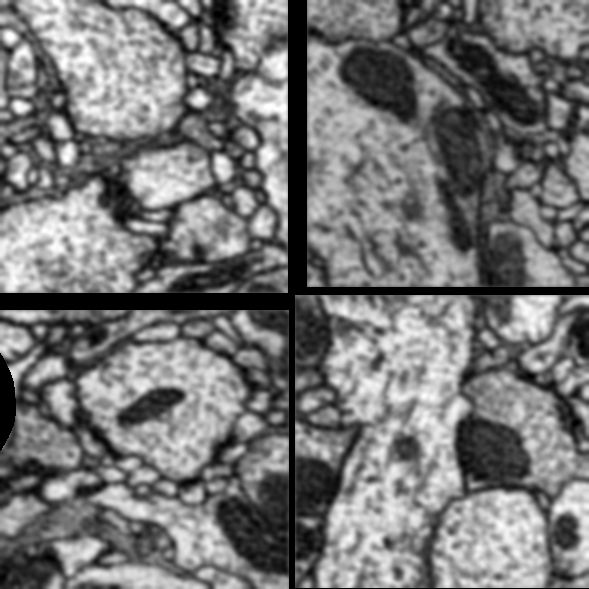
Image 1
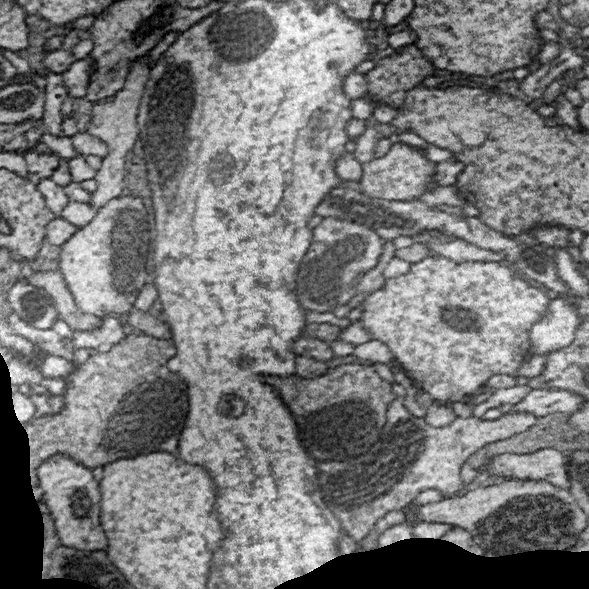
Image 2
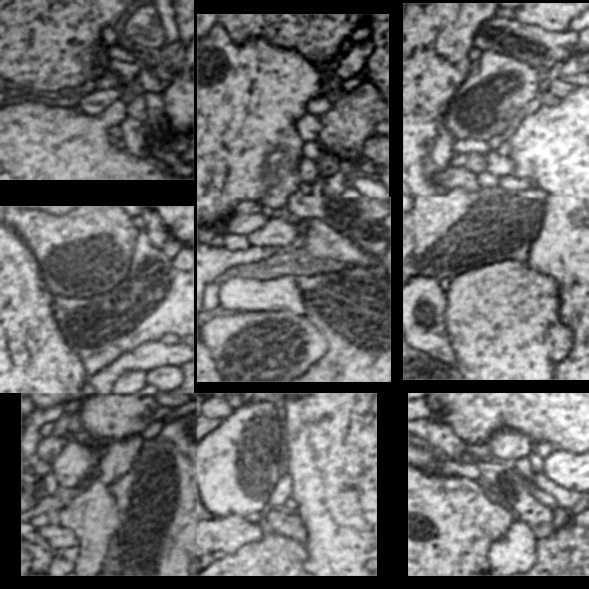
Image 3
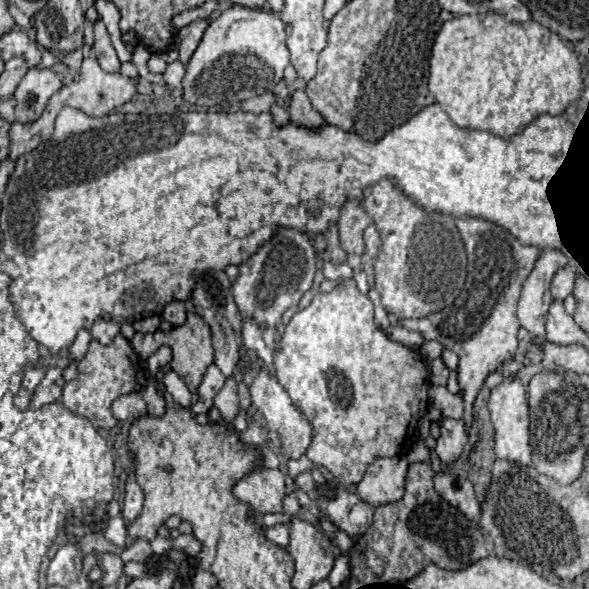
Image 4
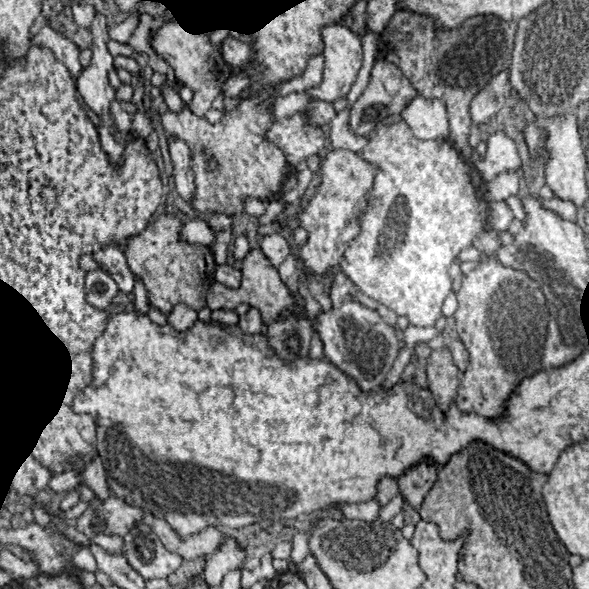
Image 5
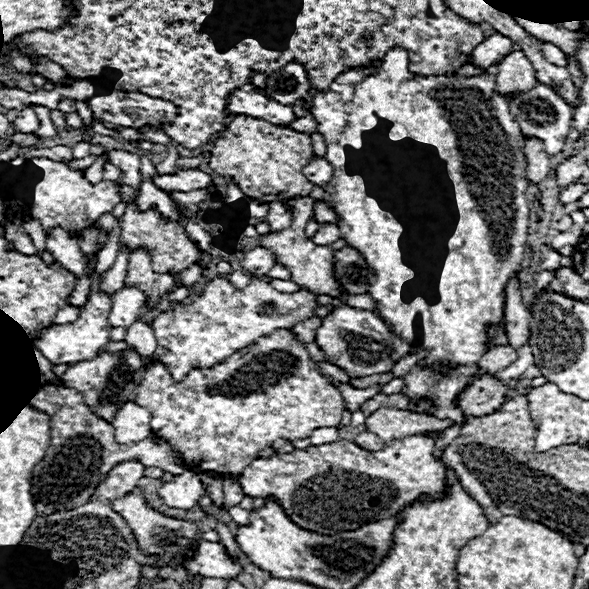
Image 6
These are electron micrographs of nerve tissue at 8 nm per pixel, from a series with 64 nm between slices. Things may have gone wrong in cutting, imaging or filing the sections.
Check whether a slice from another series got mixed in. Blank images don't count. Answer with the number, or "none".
none

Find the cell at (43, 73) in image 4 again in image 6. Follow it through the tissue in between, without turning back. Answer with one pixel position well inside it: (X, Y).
(542, 114)

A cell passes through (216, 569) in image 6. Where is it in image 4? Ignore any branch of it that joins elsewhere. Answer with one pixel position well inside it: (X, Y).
(510, 410)

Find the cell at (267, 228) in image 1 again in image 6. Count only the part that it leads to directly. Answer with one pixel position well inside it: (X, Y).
(327, 234)

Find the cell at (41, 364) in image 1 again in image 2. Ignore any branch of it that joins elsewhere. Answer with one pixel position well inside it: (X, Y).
(568, 272)

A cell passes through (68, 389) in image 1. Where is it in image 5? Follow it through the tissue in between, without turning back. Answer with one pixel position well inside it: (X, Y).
(429, 120)

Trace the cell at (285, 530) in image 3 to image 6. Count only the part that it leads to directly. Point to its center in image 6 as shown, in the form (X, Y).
(482, 397)

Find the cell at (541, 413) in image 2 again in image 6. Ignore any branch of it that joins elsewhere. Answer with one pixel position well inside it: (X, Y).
(185, 492)

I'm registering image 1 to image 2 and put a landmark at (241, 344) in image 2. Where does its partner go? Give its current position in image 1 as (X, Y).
(393, 389)

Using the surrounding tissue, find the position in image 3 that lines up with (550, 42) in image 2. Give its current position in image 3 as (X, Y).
(118, 59)

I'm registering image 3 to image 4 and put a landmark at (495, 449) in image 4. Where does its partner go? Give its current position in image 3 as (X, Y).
(278, 280)

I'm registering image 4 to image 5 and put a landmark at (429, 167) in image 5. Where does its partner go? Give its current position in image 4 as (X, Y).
(379, 429)

